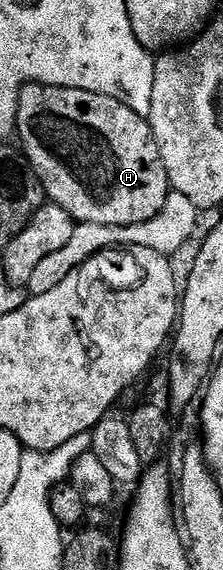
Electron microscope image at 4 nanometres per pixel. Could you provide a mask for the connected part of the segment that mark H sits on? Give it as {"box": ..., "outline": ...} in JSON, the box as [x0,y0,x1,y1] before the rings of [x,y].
{"box":[17,82,173,226],"outline":[[[33,82],[24,86],[19,94],[17,138],[23,141],[22,153],[35,177],[42,182],[48,199],[65,208],[74,216],[76,223],[106,226],[145,224],[165,209],[167,198],[173,193],[150,121],[133,112],[122,98]]]}

